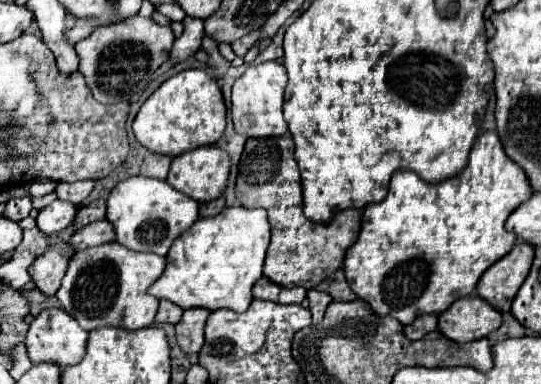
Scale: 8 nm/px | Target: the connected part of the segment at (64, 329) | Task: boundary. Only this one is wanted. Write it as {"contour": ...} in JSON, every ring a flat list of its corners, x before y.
{"contour":[[46,308,42,310,32,322,30,330,26,334,26,348,28,356,34,364,38,362,54,362,60,368,72,366,84,358,86,352,86,342,88,342,88,332,62,308]]}

